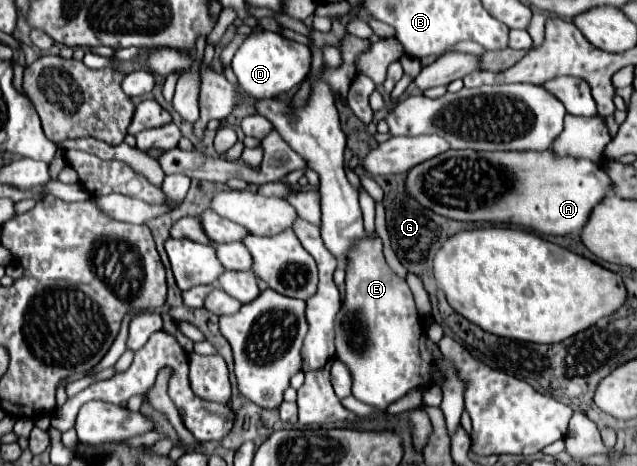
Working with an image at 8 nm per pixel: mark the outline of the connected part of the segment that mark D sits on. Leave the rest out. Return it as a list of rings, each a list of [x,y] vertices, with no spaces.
[[[273,31],[251,33],[241,43],[241,47],[237,49],[237,53],[231,61],[233,73],[235,73],[241,89],[247,91],[255,99],[277,97],[279,93],[293,89],[297,83],[301,83],[307,77],[309,65],[311,65],[311,51],[307,49],[307,45],[289,41]]]

